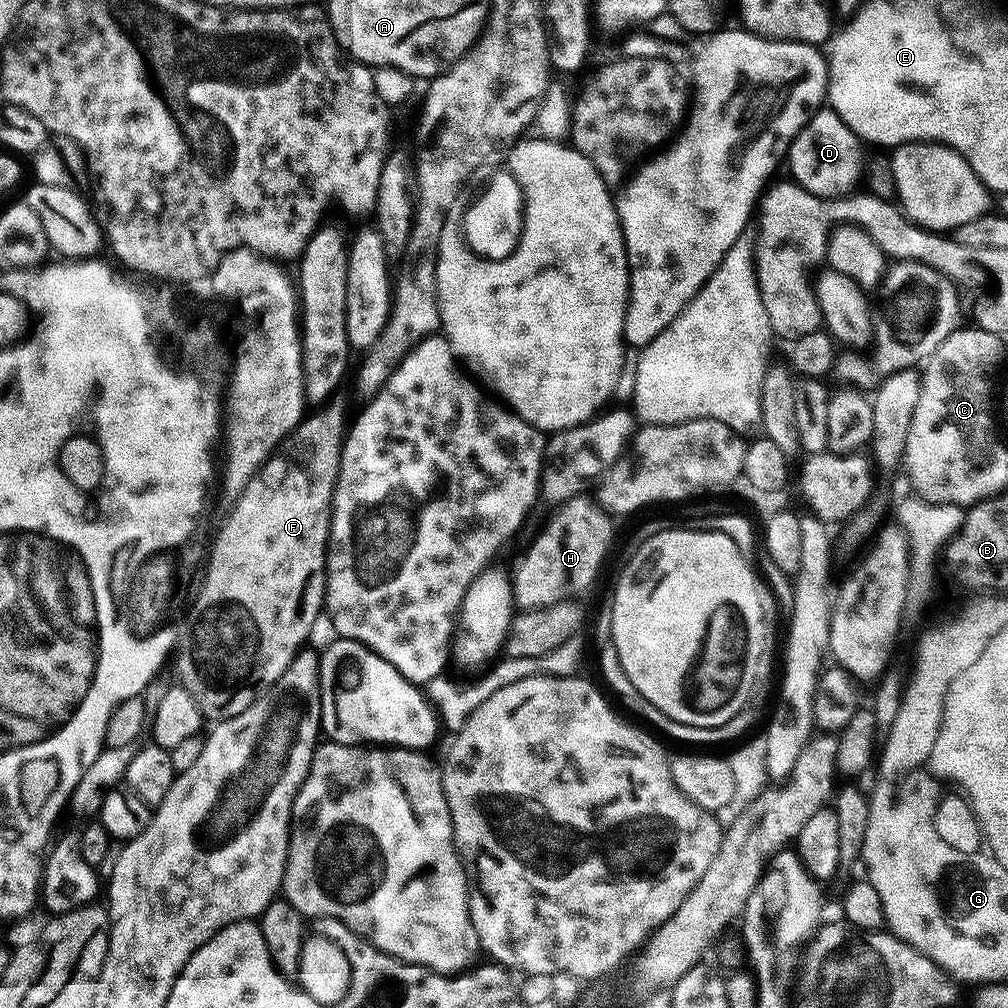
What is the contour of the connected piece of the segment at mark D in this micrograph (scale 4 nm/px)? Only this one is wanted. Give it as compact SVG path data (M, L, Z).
M821 107L808 120L807 126L793 139L788 148L786 168L805 188L808 196L821 198L847 198L861 187L866 176L865 145L842 122L842 118L831 107Z

